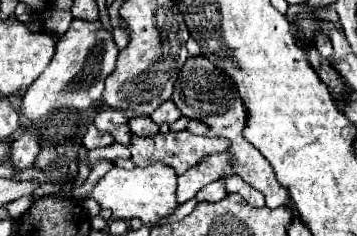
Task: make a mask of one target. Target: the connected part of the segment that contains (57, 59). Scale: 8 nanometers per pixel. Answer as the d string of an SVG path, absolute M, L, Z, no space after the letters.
M75 18L69 30L57 42L55 56L51 58L49 66L41 72L41 76L29 86L23 98L23 116L27 122L35 122L51 114L55 108L75 106L75 108L89 108L95 100L101 98L103 82L113 72L113 64L117 60L119 48L113 40L111 32L105 32L105 26L95 20L79 20Z

